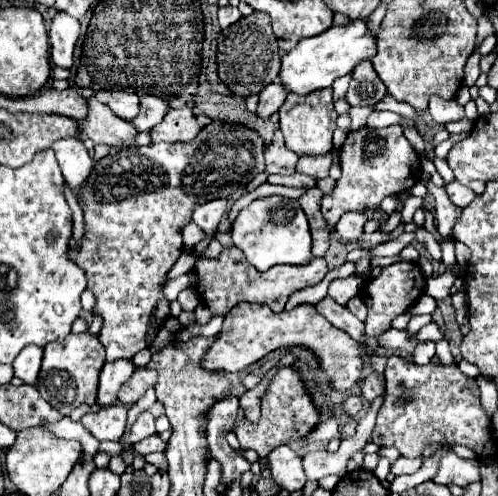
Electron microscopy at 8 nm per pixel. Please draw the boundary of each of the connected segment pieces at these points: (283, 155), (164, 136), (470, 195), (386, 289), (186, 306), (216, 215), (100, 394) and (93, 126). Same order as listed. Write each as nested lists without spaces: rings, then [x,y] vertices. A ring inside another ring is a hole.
[[[277,131],[275,137],[273,137],[273,141],[271,141],[271,145],[265,149],[265,171],[247,183],[245,186],[246,190],[250,192],[256,189],[267,181],[268,175],[273,175],[273,173],[279,173],[279,175],[291,175],[291,173],[295,173],[297,159],[299,157],[285,147],[283,135]]]
[[[189,107],[169,109],[163,121],[151,129],[151,141],[173,141],[173,143],[189,143],[199,135],[201,127]]]
[[[457,181],[449,183],[449,185],[445,187],[445,191],[447,191],[447,195],[449,195],[451,203],[453,203],[453,205],[457,205],[457,207],[467,207],[467,203],[471,203],[471,201],[475,199],[475,193],[473,193],[471,189],[463,187],[463,185],[461,185],[461,183],[457,183]]]
[[[397,263],[397,265],[389,265],[381,271],[381,275],[377,279],[373,279],[371,283],[365,285],[365,295],[369,297],[367,309],[369,309],[369,317],[365,321],[365,331],[367,331],[367,347],[371,347],[373,351],[379,349],[377,345],[377,335],[387,331],[391,325],[391,319],[395,319],[397,315],[409,311],[409,307],[423,295],[425,291],[425,277],[419,269],[417,263]]]
[[[191,287],[181,291],[177,300],[184,311],[194,311],[200,304],[197,291]]]
[[[215,199],[215,201],[211,201],[211,203],[203,203],[203,205],[195,207],[195,211],[193,211],[193,223],[197,223],[206,235],[206,238],[199,242],[194,248],[196,251],[194,253],[197,257],[203,253],[211,239],[215,237],[217,225],[219,225],[219,221],[223,219],[225,209],[227,209],[227,201],[225,201],[225,199]]]
[[[115,361],[115,363],[105,363],[101,377],[99,377],[99,391],[97,391],[97,403],[99,405],[113,405],[117,403],[117,393],[119,387],[131,377],[133,363],[131,361]]]
[[[95,95],[87,99],[87,115],[81,119],[79,133],[81,137],[91,139],[93,143],[103,143],[103,145],[121,145],[121,143],[131,143],[137,135],[135,127],[131,127],[129,121],[119,119],[107,105],[99,103]]]

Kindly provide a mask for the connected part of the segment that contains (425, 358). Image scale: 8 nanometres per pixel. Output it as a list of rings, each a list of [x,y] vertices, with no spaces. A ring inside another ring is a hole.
[[[425,341],[425,343],[419,343],[413,351],[413,363],[417,365],[425,365],[433,359],[435,355],[435,343],[433,341]]]

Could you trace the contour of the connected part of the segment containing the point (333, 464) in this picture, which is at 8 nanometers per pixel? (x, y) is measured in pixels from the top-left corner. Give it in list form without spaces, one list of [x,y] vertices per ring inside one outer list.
[[[377,397],[371,401],[369,411],[359,419],[357,433],[351,439],[343,439],[337,453],[329,453],[329,451],[307,453],[303,457],[303,469],[305,469],[307,479],[321,479],[325,475],[343,477],[347,473],[347,461],[353,457],[355,451],[363,449],[365,443],[369,441],[381,405],[383,405],[383,397]]]

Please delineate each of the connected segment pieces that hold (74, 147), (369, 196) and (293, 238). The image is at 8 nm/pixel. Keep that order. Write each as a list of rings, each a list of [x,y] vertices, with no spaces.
[[[79,137],[59,139],[59,143],[53,143],[53,151],[61,165],[65,181],[69,183],[73,193],[77,193],[77,189],[87,181],[87,177],[93,169],[93,161],[91,161],[83,141]]]
[[[399,125],[385,129],[363,127],[359,131],[351,131],[345,139],[341,147],[341,171],[343,177],[337,181],[333,193],[325,195],[321,201],[321,213],[331,227],[347,211],[377,209],[383,197],[409,191],[421,179],[421,161]]]
[[[279,195],[255,199],[251,205],[239,211],[231,235],[233,245],[245,253],[247,261],[257,271],[267,271],[273,265],[307,265],[313,259],[309,223],[297,199]]]

